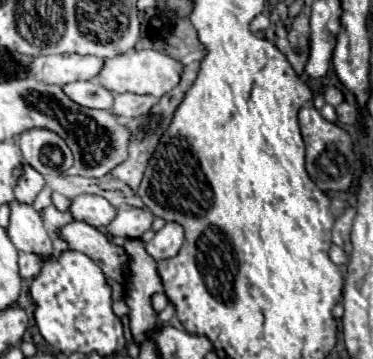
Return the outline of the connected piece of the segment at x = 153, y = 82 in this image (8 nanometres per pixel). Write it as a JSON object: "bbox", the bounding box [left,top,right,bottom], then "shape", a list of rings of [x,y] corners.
{"bbox":[98,50,184,98],"shape":[[[132,50],[112,60],[106,60],[104,70],[98,74],[98,82],[116,94],[132,92],[132,94],[150,94],[160,98],[168,94],[172,88],[176,88],[182,72],[184,72],[184,66],[168,54],[156,52],[156,50]]]}

